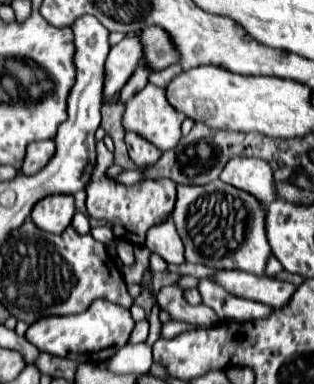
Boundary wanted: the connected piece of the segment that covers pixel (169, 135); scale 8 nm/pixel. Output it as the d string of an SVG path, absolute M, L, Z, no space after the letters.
M147 84L141 92L137 92L137 96L133 96L125 104L125 114L123 114L125 130L137 132L139 136L143 136L151 144L155 144L161 152L165 152L177 144L177 140L181 138L181 122L183 120L185 120L185 114L177 112L169 104L169 100L165 96L165 88L159 88L155 84Z

